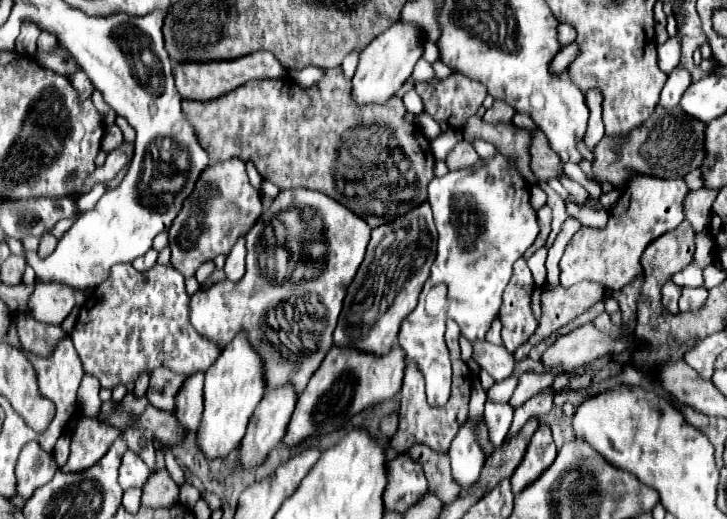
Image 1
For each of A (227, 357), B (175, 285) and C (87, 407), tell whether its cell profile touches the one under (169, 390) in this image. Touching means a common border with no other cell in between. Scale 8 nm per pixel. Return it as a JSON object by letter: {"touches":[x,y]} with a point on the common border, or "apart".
{"A":"apart","B":{"touches":[169,369]},"C":"apart"}

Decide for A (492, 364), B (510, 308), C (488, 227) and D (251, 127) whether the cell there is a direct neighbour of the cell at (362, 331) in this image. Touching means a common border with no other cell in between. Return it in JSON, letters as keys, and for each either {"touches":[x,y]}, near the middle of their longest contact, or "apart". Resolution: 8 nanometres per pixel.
{"A":"apart","B":"apart","C":{"touches":[423,282]},"D":{"touches":[401,214]}}

